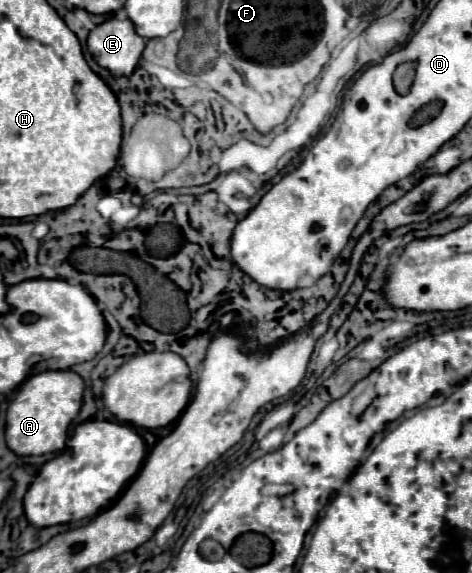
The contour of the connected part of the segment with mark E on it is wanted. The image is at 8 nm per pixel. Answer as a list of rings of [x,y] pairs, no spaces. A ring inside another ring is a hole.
[[[109,18],[93,28],[87,38],[87,50],[95,62],[115,76],[129,76],[137,68],[145,44],[129,18]]]

